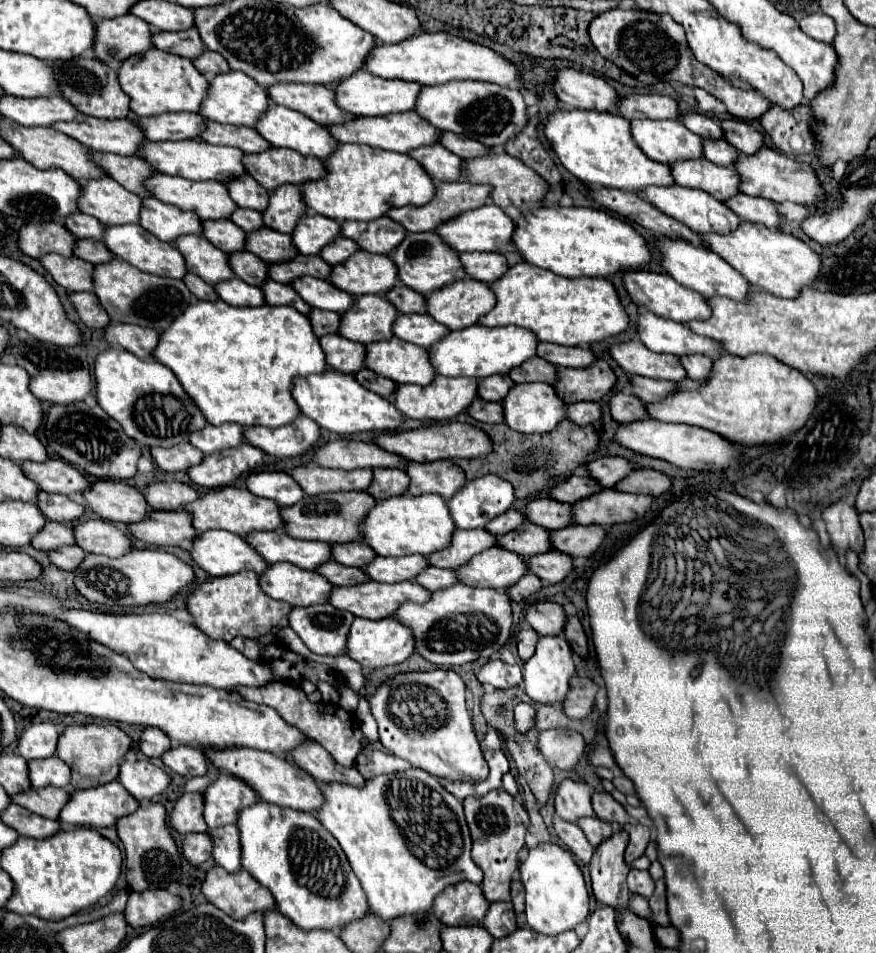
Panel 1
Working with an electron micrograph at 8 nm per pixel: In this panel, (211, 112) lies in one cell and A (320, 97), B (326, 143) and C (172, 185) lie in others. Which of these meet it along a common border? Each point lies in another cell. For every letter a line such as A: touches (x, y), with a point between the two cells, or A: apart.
A: touches (267, 95)
B: touches (262, 114)
C: apart

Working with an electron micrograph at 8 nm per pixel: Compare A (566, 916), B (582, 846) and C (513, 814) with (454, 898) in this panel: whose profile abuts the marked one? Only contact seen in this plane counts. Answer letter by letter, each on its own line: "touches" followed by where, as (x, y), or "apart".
A: apart
B: apart
C: touches (483, 894)

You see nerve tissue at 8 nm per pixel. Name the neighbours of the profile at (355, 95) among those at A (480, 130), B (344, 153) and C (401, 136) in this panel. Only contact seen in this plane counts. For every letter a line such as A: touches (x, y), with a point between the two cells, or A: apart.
A: touches (417, 97)
B: apart
C: touches (384, 114)

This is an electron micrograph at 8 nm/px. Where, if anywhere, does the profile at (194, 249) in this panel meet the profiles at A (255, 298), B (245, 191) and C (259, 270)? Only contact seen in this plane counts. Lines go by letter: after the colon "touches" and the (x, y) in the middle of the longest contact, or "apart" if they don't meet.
A: touches (224, 280)
B: apart
C: touches (229, 265)

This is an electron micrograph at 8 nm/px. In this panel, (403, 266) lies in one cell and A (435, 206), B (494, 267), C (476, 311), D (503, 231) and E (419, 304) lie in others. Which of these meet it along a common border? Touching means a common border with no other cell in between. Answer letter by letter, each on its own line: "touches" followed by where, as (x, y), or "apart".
A: touches (421, 231)
B: touches (462, 266)
C: touches (445, 285)
D: touches (446, 242)
E: touches (412, 289)

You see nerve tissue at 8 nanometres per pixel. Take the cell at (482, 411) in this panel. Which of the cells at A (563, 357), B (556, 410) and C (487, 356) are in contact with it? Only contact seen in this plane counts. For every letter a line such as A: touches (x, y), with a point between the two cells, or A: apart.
A: apart
B: touches (502, 411)
C: apart

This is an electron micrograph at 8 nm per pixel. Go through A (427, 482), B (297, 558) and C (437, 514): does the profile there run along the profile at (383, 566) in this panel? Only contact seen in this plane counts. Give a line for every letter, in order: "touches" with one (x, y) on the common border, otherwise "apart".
A: apart
B: apart
C: touches (402, 555)

